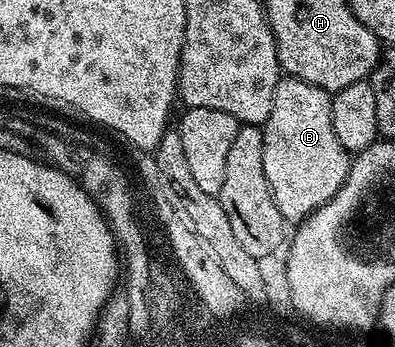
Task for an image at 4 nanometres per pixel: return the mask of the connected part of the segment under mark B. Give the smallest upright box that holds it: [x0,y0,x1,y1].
[261,77,353,224]

